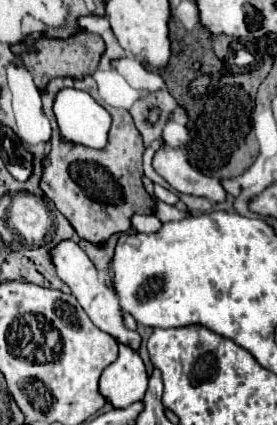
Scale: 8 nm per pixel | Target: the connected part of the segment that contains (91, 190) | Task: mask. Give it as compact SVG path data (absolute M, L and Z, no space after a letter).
M58 77L50 83L64 83L64 87L74 87L90 93L112 115L112 129L104 149L90 149L78 143L70 143L54 133L50 165L44 167L44 177L40 183L42 191L54 201L56 209L72 223L82 239L94 245L104 245L114 233L132 231L132 215L150 215L156 211L156 201L142 183L142 155L146 147L140 131L132 121L132 115L126 109L114 109L106 105L98 95L96 81L92 77L82 81Z

